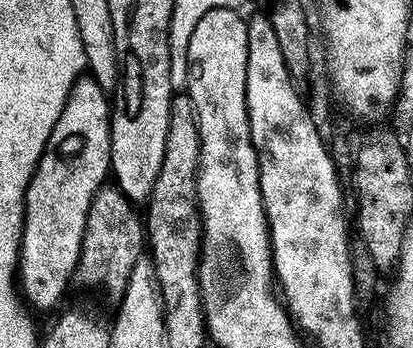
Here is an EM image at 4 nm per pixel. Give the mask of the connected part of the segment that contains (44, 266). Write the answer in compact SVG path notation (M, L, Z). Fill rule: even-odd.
M91 76L78 78L69 90L67 100L63 104L63 112L59 112L59 120L55 120L55 128L51 128L51 136L47 140L45 150L37 159L37 167L25 193L25 224L21 227L19 259L19 290L30 307L38 306L39 309L45 310L48 306L55 305L64 296L65 289L69 286L69 278L71 282L74 277L81 255L87 212L98 190L106 185L111 174L110 113L111 98L107 91Z

